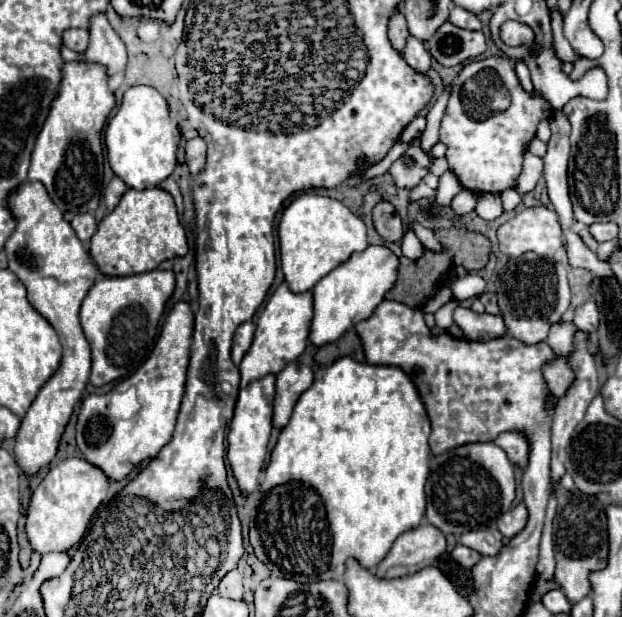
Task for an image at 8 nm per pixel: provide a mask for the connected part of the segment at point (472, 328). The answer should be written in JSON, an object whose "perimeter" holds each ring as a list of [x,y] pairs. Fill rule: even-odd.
{"perimeter":[[[463,306],[455,308],[453,322],[463,330],[463,336],[467,340],[491,340],[507,334],[501,316],[477,314],[471,308],[463,308]]]}

